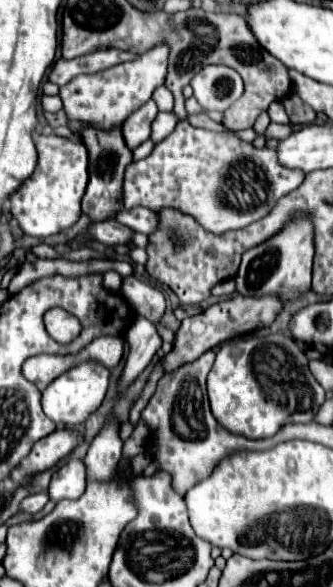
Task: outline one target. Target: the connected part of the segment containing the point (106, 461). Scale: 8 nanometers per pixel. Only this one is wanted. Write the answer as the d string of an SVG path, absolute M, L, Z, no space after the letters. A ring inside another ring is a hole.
M109 417L103 429L91 441L89 451L83 459L87 465L89 481L111 479L111 475L117 469L117 463L121 461L121 449L123 449L123 439L119 437L119 421L115 417Z

